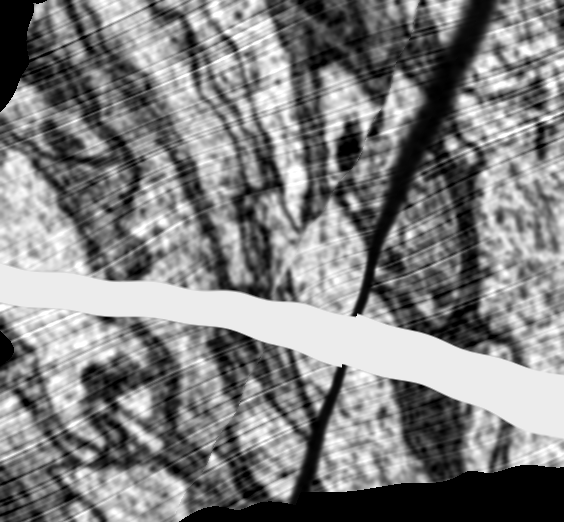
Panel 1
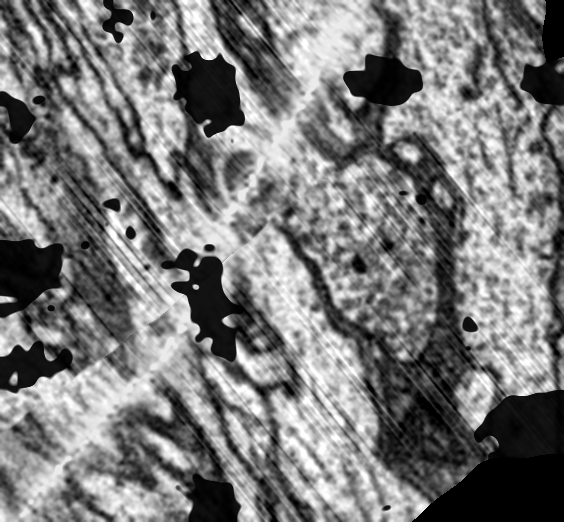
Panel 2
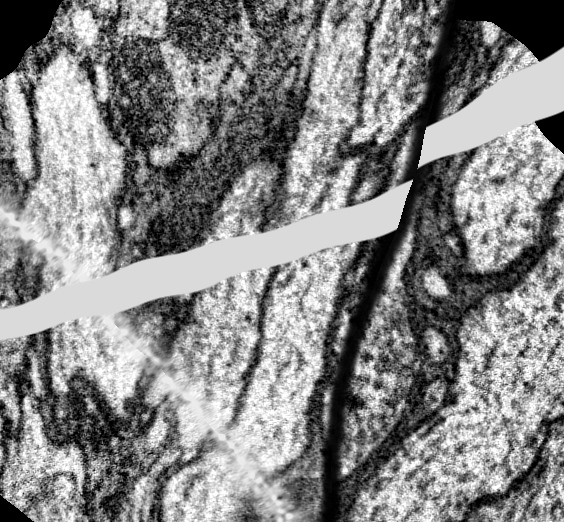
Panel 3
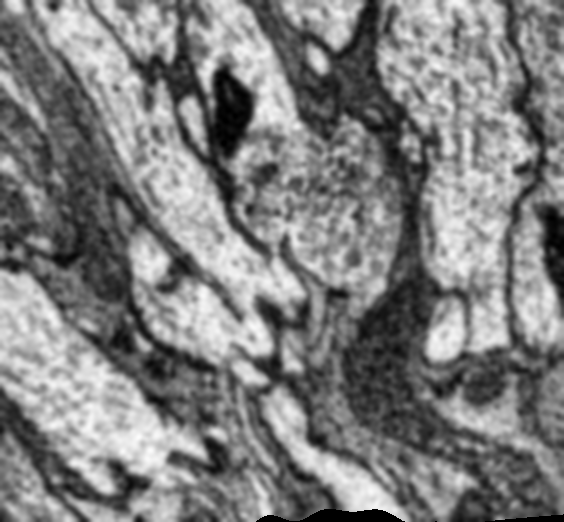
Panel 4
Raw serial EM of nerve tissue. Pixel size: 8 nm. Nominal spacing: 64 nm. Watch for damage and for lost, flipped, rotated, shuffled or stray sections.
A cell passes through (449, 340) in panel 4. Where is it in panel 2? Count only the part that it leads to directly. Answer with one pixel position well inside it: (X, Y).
(474, 396)

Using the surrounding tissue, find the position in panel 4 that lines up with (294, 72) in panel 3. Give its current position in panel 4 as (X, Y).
(56, 66)

